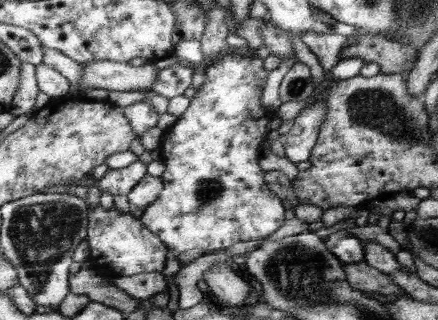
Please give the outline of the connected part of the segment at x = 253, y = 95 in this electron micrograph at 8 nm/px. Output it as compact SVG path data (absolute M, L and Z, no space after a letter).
M226 55L216 66L206 68L201 90L191 98L189 108L165 130L159 146L165 168L161 174L164 190L155 202L144 208L140 219L169 249L185 252L203 248L215 252L235 242L269 237L284 225L285 205L267 186L266 171L259 166L261 144L268 136L267 124L271 118L271 112L261 104L265 78L267 70L263 59Z

